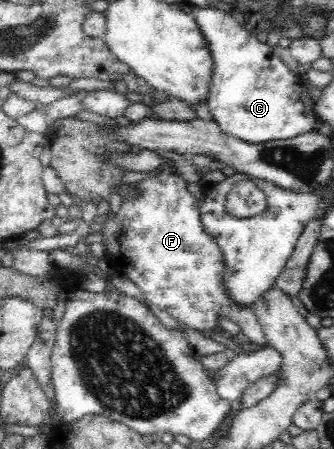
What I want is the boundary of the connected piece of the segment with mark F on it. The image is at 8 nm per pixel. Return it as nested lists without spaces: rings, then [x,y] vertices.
[[[165,171],[157,178],[148,178],[136,183],[137,188],[143,191],[143,196],[139,198],[132,198],[129,194],[135,184],[127,186],[122,193],[121,210],[114,219],[110,221],[106,219],[104,225],[95,229],[102,232],[105,237],[106,259],[113,265],[113,273],[128,275],[140,287],[148,302],[169,313],[180,325],[185,324],[191,329],[204,333],[212,331],[217,326],[218,314],[226,315],[240,327],[240,339],[246,339],[262,348],[270,348],[255,310],[248,311],[232,305],[231,299],[228,299],[224,293],[220,248],[203,232],[199,218],[199,200],[188,193],[186,182],[180,175],[176,176]]]

